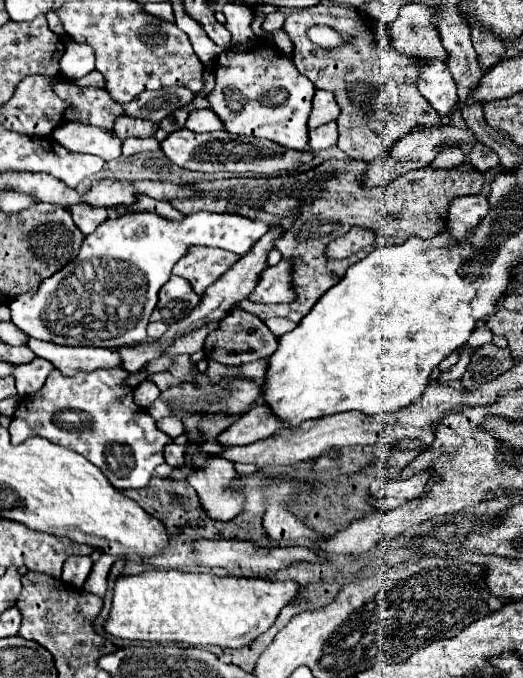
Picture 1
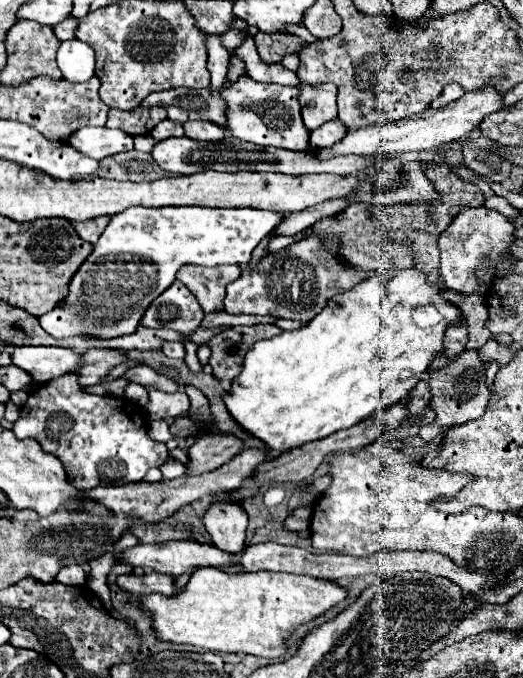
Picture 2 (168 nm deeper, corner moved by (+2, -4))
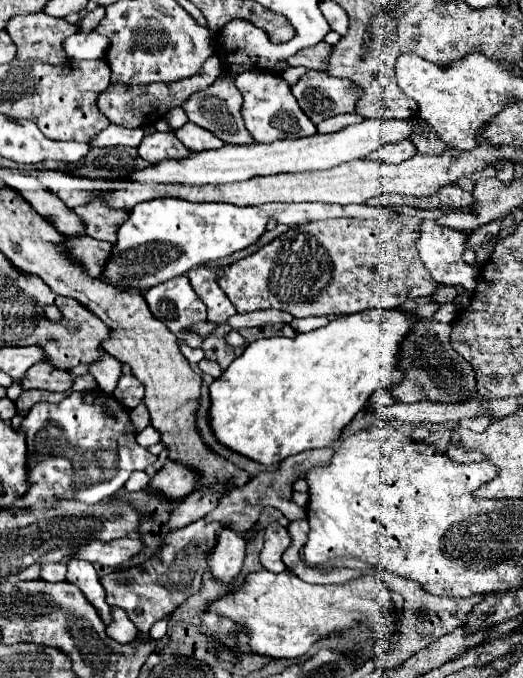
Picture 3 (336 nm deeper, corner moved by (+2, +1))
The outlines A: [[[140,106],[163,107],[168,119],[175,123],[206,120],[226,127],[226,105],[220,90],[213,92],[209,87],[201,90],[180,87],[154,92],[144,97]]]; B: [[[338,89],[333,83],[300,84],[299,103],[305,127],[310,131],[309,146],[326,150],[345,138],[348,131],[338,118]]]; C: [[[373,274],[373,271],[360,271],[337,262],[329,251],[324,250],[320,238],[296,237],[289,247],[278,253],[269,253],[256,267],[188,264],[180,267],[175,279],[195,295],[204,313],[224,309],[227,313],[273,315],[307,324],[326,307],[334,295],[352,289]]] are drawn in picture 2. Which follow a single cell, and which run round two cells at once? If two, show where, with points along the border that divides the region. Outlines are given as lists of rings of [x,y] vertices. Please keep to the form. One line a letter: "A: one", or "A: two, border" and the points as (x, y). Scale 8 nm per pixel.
A: one
B: two, border (337, 118), (323, 122), (310, 132)
C: two, border (243, 267), (239, 276), (225, 288), (225, 295), (222, 300), (224, 308)

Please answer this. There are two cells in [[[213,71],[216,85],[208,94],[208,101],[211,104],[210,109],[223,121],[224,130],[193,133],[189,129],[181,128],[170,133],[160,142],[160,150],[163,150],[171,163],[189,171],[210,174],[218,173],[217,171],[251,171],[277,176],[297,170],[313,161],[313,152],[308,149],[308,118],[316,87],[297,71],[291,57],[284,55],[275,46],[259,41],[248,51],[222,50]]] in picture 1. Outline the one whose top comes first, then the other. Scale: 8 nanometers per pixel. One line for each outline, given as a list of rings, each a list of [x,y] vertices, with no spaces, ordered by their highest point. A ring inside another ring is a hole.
[[[259,41],[248,51],[222,50],[213,71],[216,85],[208,101],[210,109],[223,121],[224,130],[269,139],[291,150],[308,149],[308,118],[316,87],[297,71],[291,57]]]
[[[186,128],[170,133],[164,141],[160,142],[160,150],[163,150],[167,159],[176,166],[210,174],[218,173],[217,171],[235,171],[235,173],[251,171],[266,176],[277,176],[311,163],[314,156],[310,149],[291,150],[265,138],[232,134],[226,130],[193,133]]]

